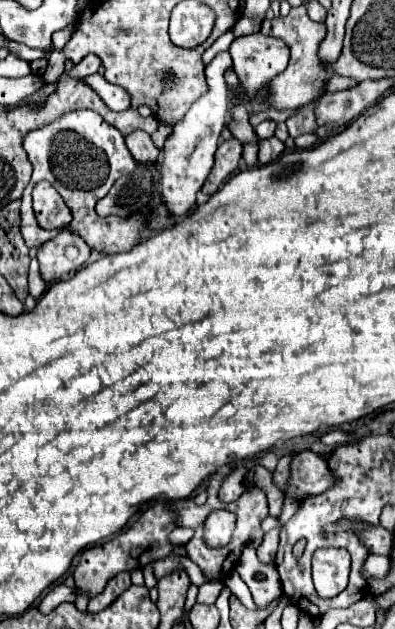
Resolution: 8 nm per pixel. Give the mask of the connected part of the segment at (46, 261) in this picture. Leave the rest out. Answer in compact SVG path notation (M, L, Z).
M61 230L53 240L45 242L37 250L37 260L45 282L57 282L71 270L79 270L87 264L91 248L79 238L79 234Z

